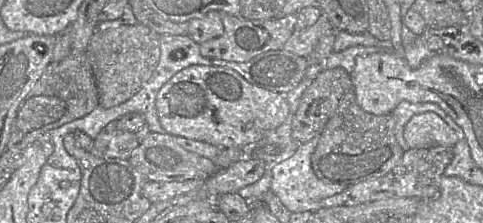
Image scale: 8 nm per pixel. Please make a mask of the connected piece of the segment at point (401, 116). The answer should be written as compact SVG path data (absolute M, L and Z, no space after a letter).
M402 101L396 106L391 114L395 119L395 138L404 151L411 149L408 147L403 135L405 124L412 116L424 112L434 112L439 115L457 133L459 140L463 138L463 130L439 105L435 103L412 103Z

